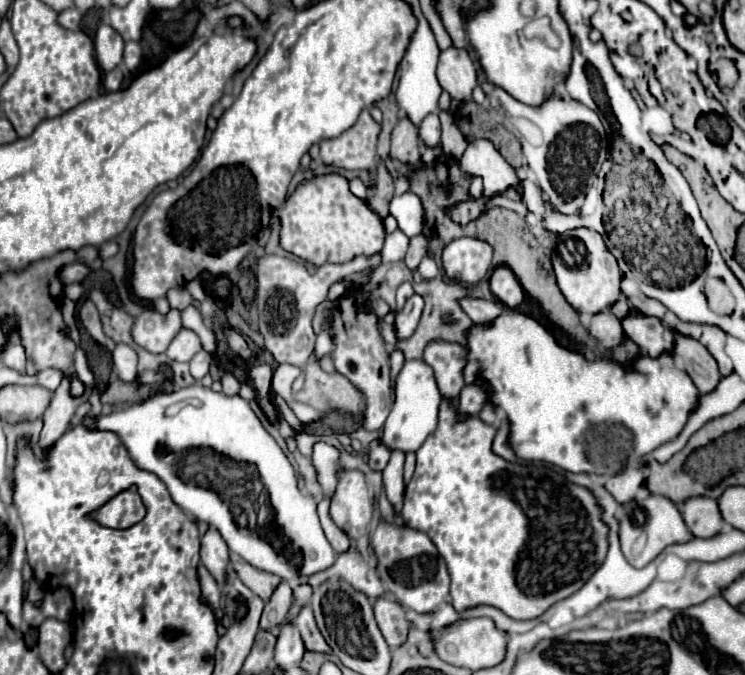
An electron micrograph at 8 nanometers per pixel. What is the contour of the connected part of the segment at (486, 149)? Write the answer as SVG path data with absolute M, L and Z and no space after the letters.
M486 139L468 142L464 156L460 158L460 168L470 178L482 178L482 196L496 198L504 196L508 188L514 188L522 196L522 182L502 154Z

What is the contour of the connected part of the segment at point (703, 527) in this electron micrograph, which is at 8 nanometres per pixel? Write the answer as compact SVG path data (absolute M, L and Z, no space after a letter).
M690 498L680 506L680 512L696 538L710 538L722 530L722 514L712 498Z

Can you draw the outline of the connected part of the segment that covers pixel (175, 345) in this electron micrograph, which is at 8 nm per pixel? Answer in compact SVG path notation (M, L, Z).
M182 328L182 330L178 332L178 336L172 340L170 348L166 350L166 356L172 358L172 360L176 360L176 362L190 362L192 356L194 356L196 352L200 352L200 350L202 350L200 338L198 338L194 332Z

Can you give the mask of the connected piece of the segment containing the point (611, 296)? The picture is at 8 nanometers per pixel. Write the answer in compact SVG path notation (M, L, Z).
M576 228L566 240L558 236L552 250L552 266L558 280L558 286L568 300L568 304L584 314L598 314L610 310L620 298L620 280L622 272L616 258L604 246L604 240L598 232L588 228Z

